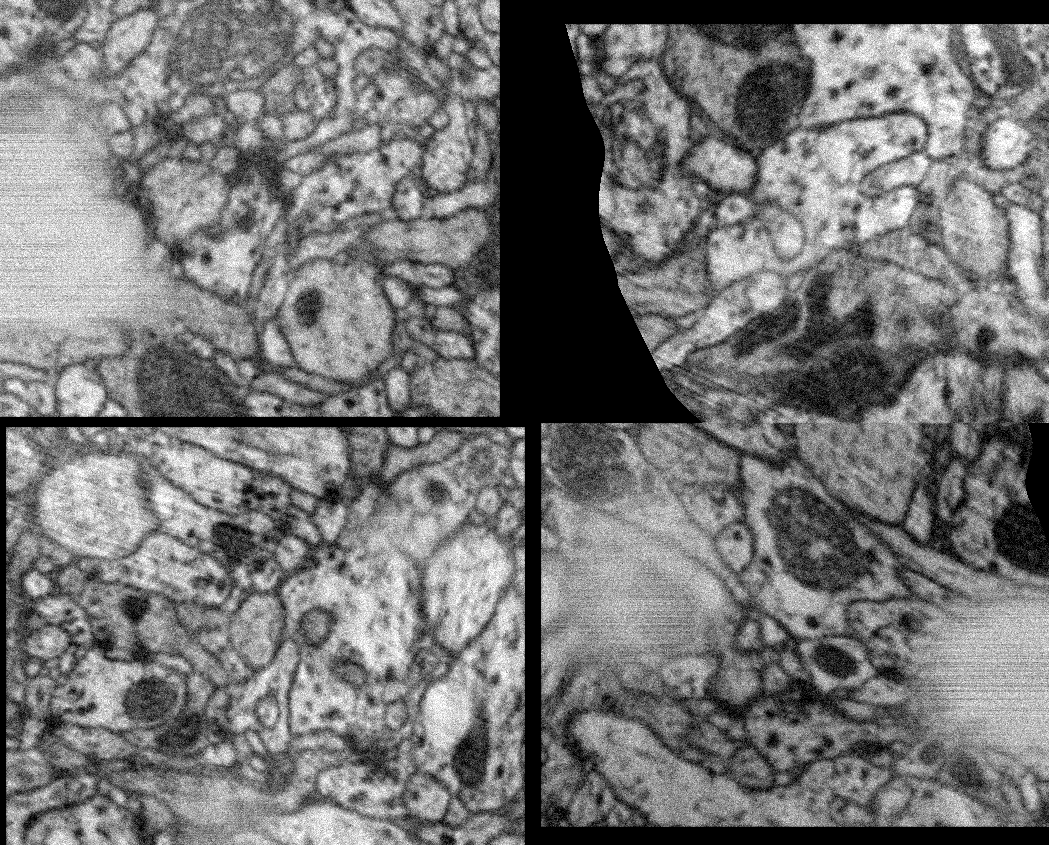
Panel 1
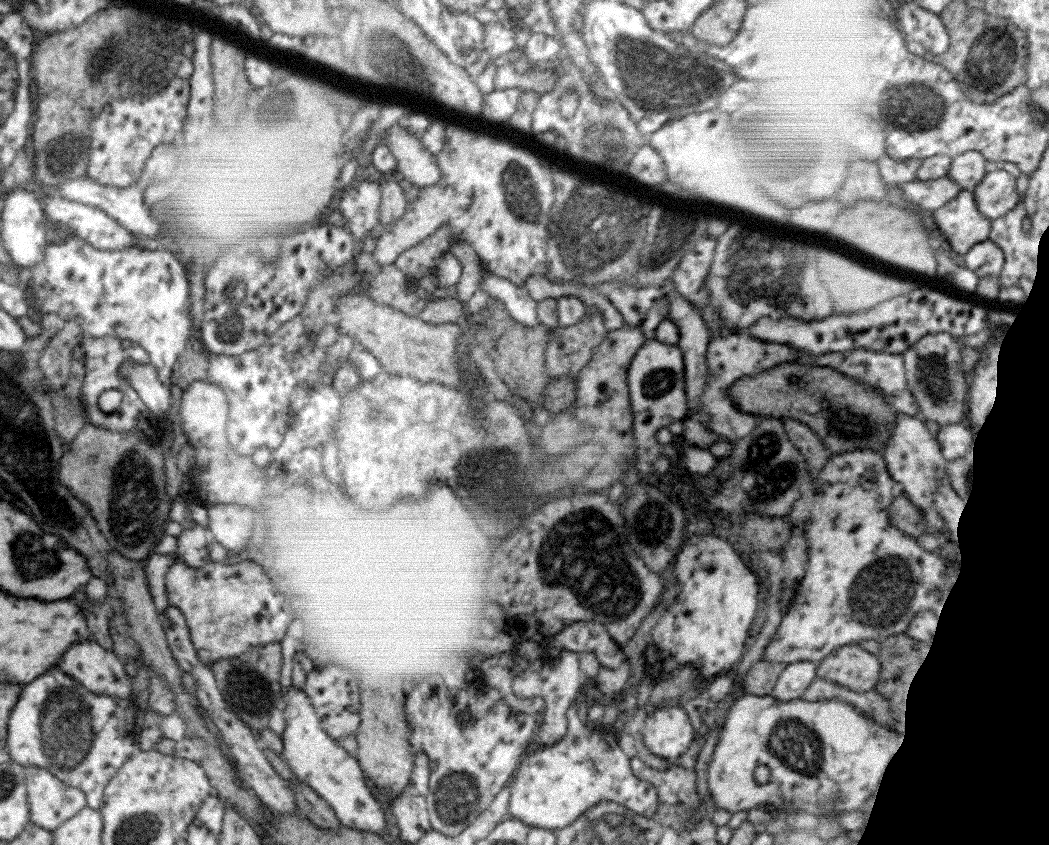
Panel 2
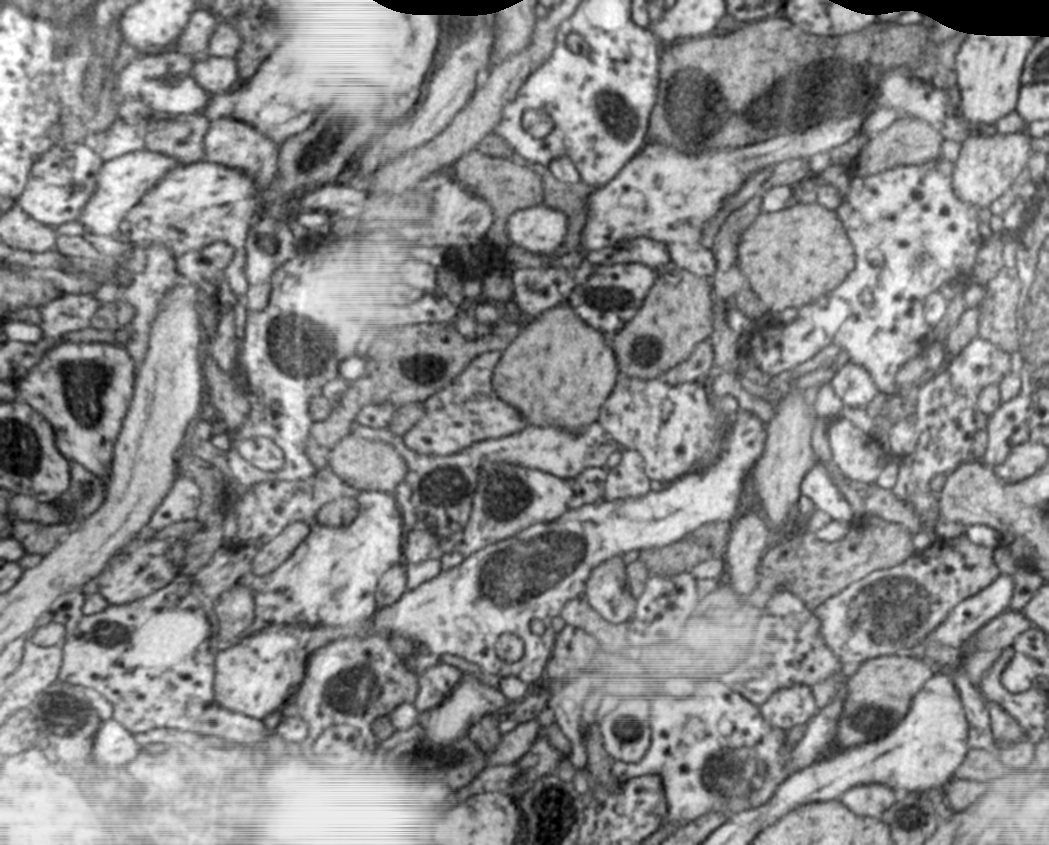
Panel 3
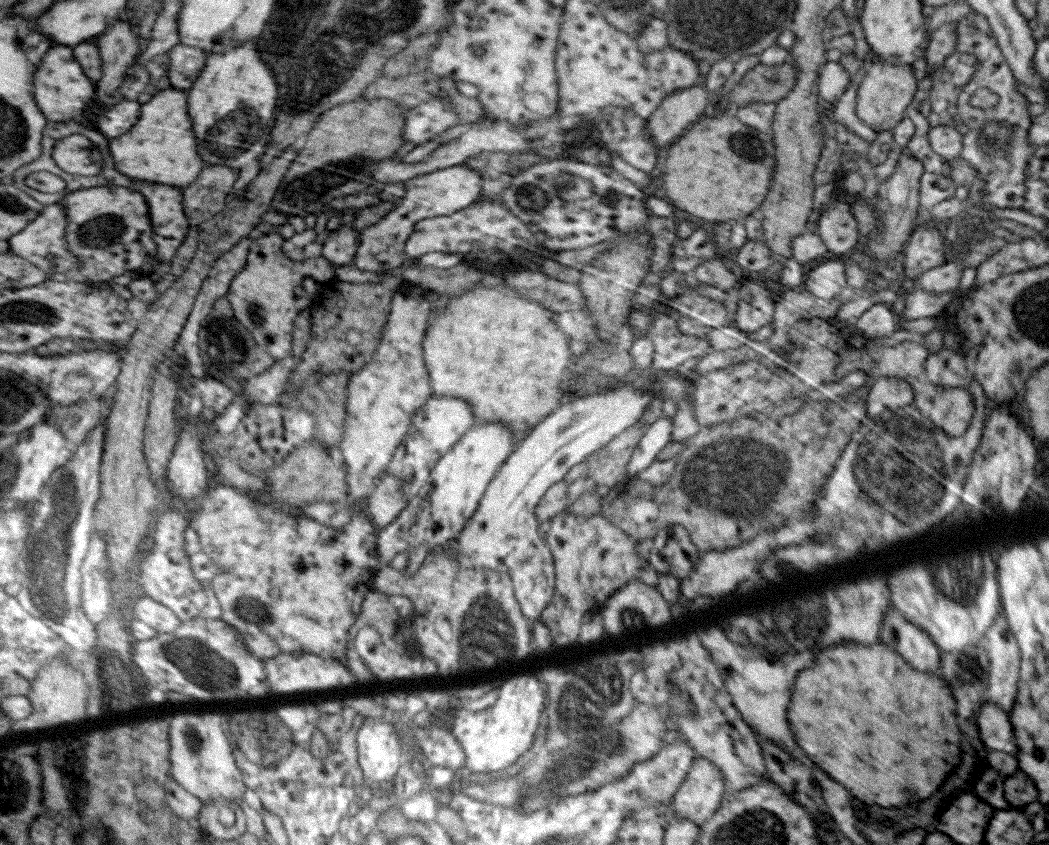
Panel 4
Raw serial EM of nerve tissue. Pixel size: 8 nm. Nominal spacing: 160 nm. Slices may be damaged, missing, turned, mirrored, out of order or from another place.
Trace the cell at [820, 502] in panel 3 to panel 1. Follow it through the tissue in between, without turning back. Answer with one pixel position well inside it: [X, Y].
[482, 192]

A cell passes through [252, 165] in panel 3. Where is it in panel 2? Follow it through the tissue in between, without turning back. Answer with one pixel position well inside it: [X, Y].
[99, 670]

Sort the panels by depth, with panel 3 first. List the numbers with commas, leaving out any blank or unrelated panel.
3, 1, 4, 2

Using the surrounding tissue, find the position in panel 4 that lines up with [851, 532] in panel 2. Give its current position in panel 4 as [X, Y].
[594, 805]

